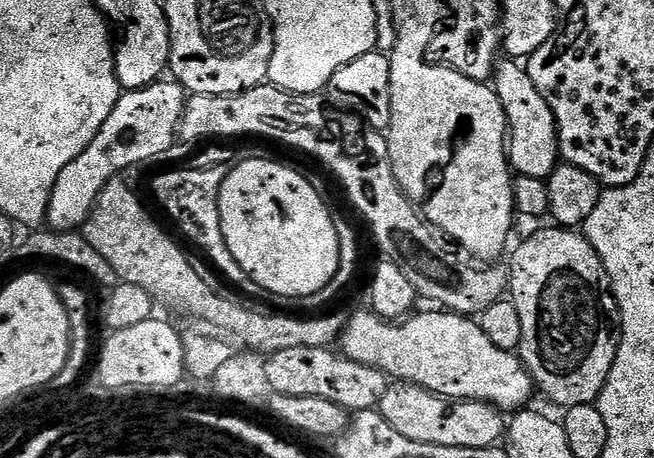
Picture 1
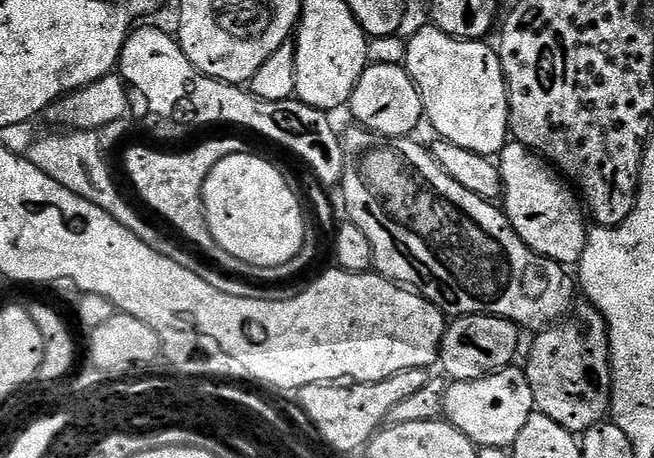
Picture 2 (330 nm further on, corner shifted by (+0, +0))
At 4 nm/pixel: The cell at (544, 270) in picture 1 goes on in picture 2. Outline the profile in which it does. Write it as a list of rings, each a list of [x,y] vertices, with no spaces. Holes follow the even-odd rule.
[[[581,304],[580,309],[577,307],[563,320],[537,335],[540,337],[533,342],[526,363],[530,390],[534,390],[535,411],[546,414],[546,418],[558,422],[558,426],[574,434],[583,434],[590,430],[590,426],[601,423],[609,415],[612,406],[612,355],[608,353],[608,323],[591,304]]]

